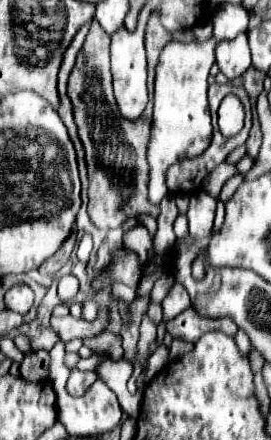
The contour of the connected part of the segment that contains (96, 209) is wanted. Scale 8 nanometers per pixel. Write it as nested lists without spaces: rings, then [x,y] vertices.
[[[155,16],[149,18],[149,55],[147,53],[148,62],[148,96],[149,102],[144,110],[141,118],[137,118],[135,122],[123,118],[119,114],[115,96],[113,96],[113,84],[111,84],[111,70],[109,70],[109,34],[105,30],[101,30],[99,22],[91,22],[89,34],[85,38],[83,48],[79,50],[75,68],[69,76],[69,98],[73,102],[73,114],[75,114],[75,122],[79,128],[79,138],[85,146],[85,160],[87,160],[87,168],[89,168],[89,218],[91,222],[99,228],[105,230],[105,224],[117,222],[123,224],[129,216],[145,212],[151,216],[159,214],[159,206],[149,204],[147,200],[147,182],[149,182],[149,174],[147,174],[147,142],[149,142],[149,134],[151,134],[151,112],[153,112],[153,80],[155,80],[155,66],[157,66],[157,58],[161,48],[165,46],[167,40],[177,40],[181,42],[192,42],[192,36],[184,41],[188,36],[184,36],[184,29],[175,32],[165,32],[163,26],[159,24],[159,20]]]

